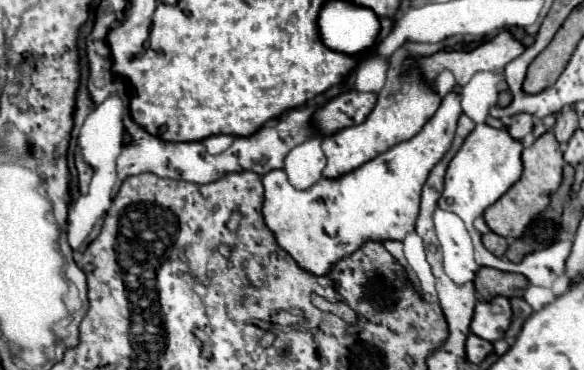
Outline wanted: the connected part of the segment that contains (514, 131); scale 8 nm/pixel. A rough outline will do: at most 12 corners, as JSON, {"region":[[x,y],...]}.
{"region":[[526,112],[512,116],[510,134],[522,140],[534,128],[534,116]]}

